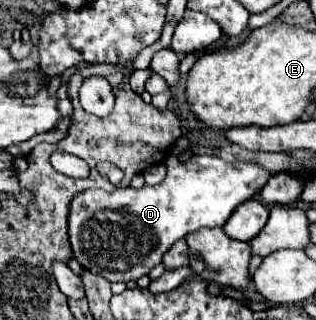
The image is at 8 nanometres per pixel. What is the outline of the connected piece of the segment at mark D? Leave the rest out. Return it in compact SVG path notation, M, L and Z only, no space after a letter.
M169 155L167 161L167 177L163 183L149 187L143 185L141 189L133 187L117 187L115 191L107 193L103 189L89 189L79 193L71 201L71 215L69 215L69 241L73 247L75 259L89 269L91 273L99 273L101 277L115 281L137 281L139 277L147 275L155 265L161 263L163 253L185 235L199 231L201 227L223 227L229 215L235 211L237 205L251 199L271 177L265 169L257 163L243 163L233 161L227 163L219 157L209 155L193 155L189 161L179 163L177 157Z

